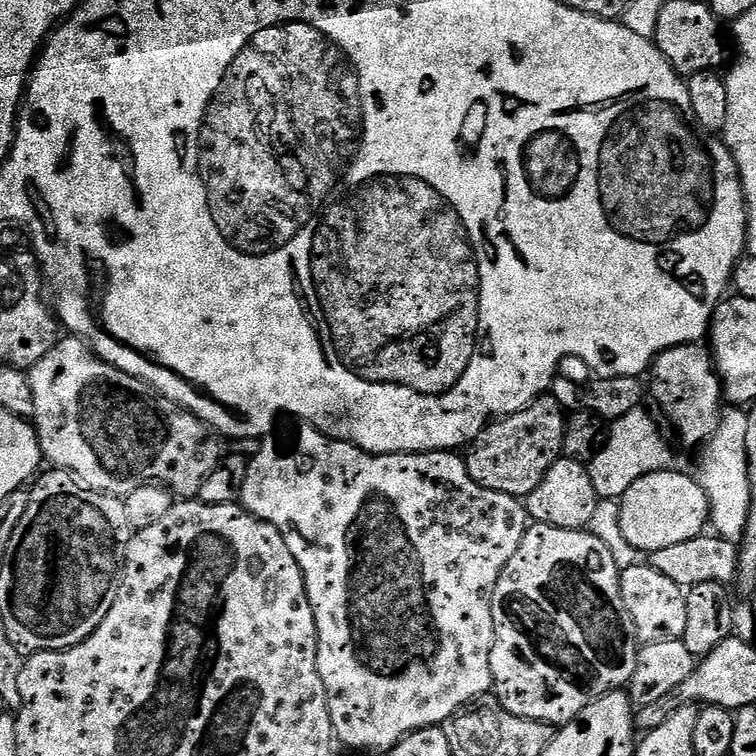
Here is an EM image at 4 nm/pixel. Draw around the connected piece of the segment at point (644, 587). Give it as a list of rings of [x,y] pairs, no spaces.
[[[639,562],[621,571],[620,589],[622,602],[626,602],[626,610],[630,610],[636,639],[641,645],[683,640],[690,622],[690,605],[685,589],[670,582],[666,574],[658,574],[658,570],[654,570],[648,562]]]

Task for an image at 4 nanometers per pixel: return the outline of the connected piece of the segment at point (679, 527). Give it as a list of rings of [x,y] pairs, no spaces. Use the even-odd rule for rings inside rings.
[[[676,471],[651,472],[638,478],[618,501],[622,533],[640,554],[651,554],[677,542],[690,542],[690,538],[705,535],[709,527],[708,496],[704,488],[689,473],[688,477]]]

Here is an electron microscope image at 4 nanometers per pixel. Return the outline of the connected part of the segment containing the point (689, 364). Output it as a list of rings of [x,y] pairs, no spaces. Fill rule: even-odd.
[[[703,343],[683,344],[661,352],[650,369],[650,396],[660,407],[659,415],[672,423],[674,431],[686,447],[695,449],[707,443],[716,433],[722,415],[722,381],[717,373],[714,357]]]

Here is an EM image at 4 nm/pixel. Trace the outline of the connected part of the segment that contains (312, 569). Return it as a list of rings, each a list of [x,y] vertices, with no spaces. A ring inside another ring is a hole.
[[[300,422],[295,426],[297,428],[292,428],[289,432],[278,433],[279,431],[277,431],[275,434],[269,434],[259,441],[260,449],[257,450],[256,457],[251,457],[248,460],[248,473],[246,474],[246,482],[242,486],[239,503],[250,515],[257,516],[260,520],[265,520],[267,524],[274,526],[278,530],[278,534],[282,534],[286,546],[290,546],[290,554],[294,554],[294,558],[302,570],[306,594],[310,598],[310,606],[314,610],[314,622],[318,626],[318,674],[322,674],[322,682],[326,686],[330,722],[332,723],[335,739],[339,743],[341,740],[348,748],[361,748],[364,752],[384,752],[384,754],[388,754],[391,753],[393,746],[398,742],[402,742],[402,738],[406,738],[414,730],[447,725],[464,705],[470,703],[471,700],[478,699],[479,696],[487,696],[492,692],[490,650],[494,646],[494,638],[496,637],[494,634],[494,618],[492,617],[492,595],[494,594],[494,586],[498,586],[498,578],[502,578],[502,570],[506,570],[506,562],[510,562],[510,558],[514,558],[514,550],[518,550],[526,530],[530,527],[528,509],[517,497],[510,494],[498,494],[498,490],[486,490],[482,486],[478,486],[478,482],[474,482],[474,478],[470,478],[470,470],[465,457],[455,451],[403,452],[402,454],[376,456],[373,452],[364,452],[361,448],[354,447],[353,444],[347,444],[345,440],[331,439],[310,423]]]

